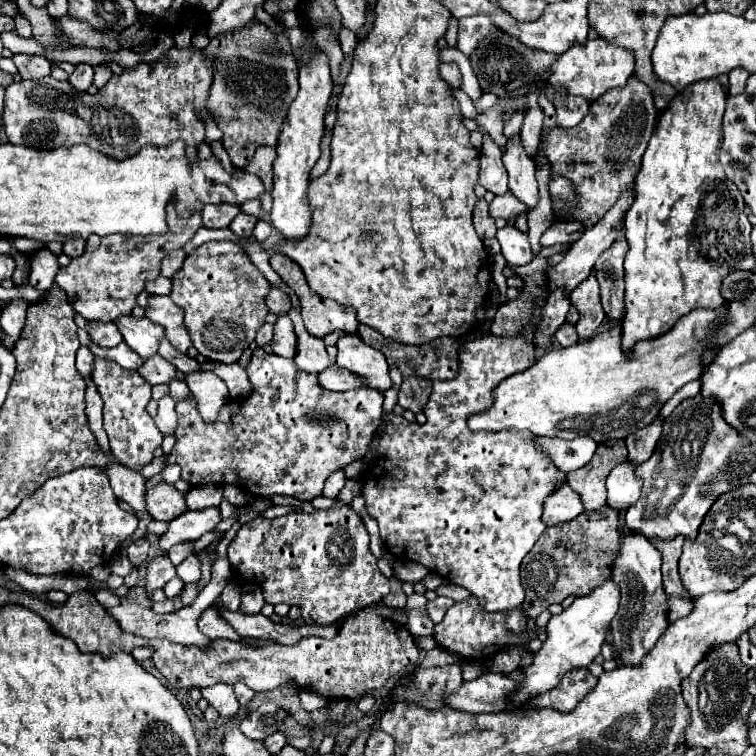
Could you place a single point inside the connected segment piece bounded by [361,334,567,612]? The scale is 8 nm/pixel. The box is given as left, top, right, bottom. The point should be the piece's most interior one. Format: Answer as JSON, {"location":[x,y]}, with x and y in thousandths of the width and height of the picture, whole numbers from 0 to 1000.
{"location":[618,668]}

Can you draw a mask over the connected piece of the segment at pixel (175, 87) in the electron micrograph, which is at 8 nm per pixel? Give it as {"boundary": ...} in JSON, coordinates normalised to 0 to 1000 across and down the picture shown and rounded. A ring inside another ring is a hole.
{"boundary":[[[255,61],[237,66],[226,63],[224,71],[208,85],[184,85],[179,90],[168,90],[163,98],[152,98],[126,127],[115,122],[102,122],[91,108],[73,106],[67,101],[52,106],[28,106],[25,111],[15,111],[7,116],[7,148],[4,167],[15,190],[28,190],[49,198],[70,198],[70,196],[94,196],[99,190],[115,190],[123,198],[139,201],[149,209],[171,209],[187,198],[187,193],[205,190],[218,193],[234,183],[242,183],[247,190],[247,206],[261,209],[261,190],[271,185],[271,167],[261,159],[261,146],[274,148],[271,135],[276,127],[282,103],[279,79],[269,77],[269,66],[258,66]],[[123,169],[147,169],[147,177],[123,175]]]}

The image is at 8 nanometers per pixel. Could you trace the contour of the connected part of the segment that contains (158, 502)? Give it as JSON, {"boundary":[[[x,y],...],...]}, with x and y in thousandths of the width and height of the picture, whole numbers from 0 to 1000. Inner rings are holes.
{"boundary":[[[210,640],[192,653],[194,677],[202,683],[202,688],[226,690],[237,680],[247,675],[245,656],[226,640]]]}

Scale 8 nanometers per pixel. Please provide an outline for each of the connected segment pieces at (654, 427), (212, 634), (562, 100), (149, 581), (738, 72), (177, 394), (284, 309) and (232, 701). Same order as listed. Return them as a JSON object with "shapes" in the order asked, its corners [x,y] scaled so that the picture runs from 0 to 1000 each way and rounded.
{"shapes":[[[[869,553],[858,566],[851,566],[851,569],[827,579],[829,595],[832,595],[832,611],[837,616],[845,616],[845,614],[856,611],[861,598],[866,598],[866,587],[874,577],[874,561],[877,558]]],[[[284,804],[271,807],[262,821],[263,833],[275,844],[299,844],[307,848],[317,848],[319,843],[284,810]]],[[[745,122],[745,127],[737,127],[734,143],[737,143],[737,164],[742,169],[755,169],[763,167],[779,148],[779,135],[771,130],[753,130],[750,122]]],[[[208,735],[194,749],[194,762],[192,762],[192,783],[194,783],[194,791],[200,791],[200,786],[208,778],[216,778],[226,765],[231,765],[231,749],[226,746],[224,738]]],[[[972,90],[972,93],[964,98],[964,124],[967,124],[967,127],[980,124],[980,122],[985,119],[988,103],[991,103],[991,95],[983,95],[980,90]]],[[[239,500],[229,503],[229,505],[224,508],[224,516],[226,516],[226,524],[229,524],[231,529],[242,529],[242,526],[250,521],[250,513],[247,513],[247,508],[245,508]]],[[[358,376],[358,384],[356,384],[356,389],[351,392],[351,402],[353,402],[356,410],[364,413],[364,415],[380,415],[380,413],[385,410],[382,389],[374,386],[372,381],[366,381],[364,376]]],[[[284,905],[269,910],[266,918],[290,942],[290,947],[311,947],[316,939],[316,929],[306,905]]]]}

